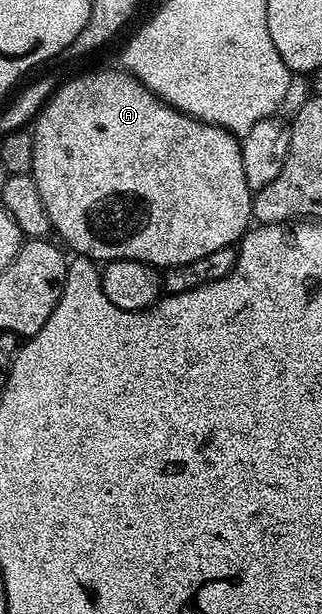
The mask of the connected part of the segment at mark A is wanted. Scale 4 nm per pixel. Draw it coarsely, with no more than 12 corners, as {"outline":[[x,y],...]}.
{"outline":[[126,70],[33,122],[76,255],[156,268],[252,225],[240,139]]}

